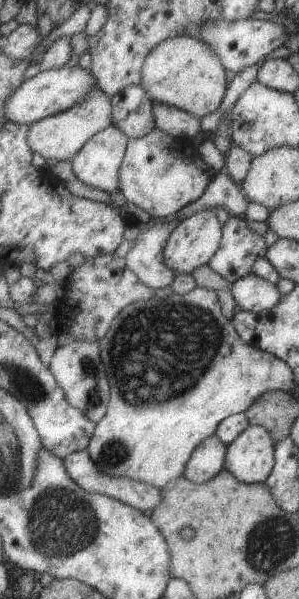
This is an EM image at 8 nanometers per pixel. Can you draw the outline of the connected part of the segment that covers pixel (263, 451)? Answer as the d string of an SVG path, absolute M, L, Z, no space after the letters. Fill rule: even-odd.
M251 426L231 445L225 468L245 483L265 483L276 465L276 444L263 426Z

